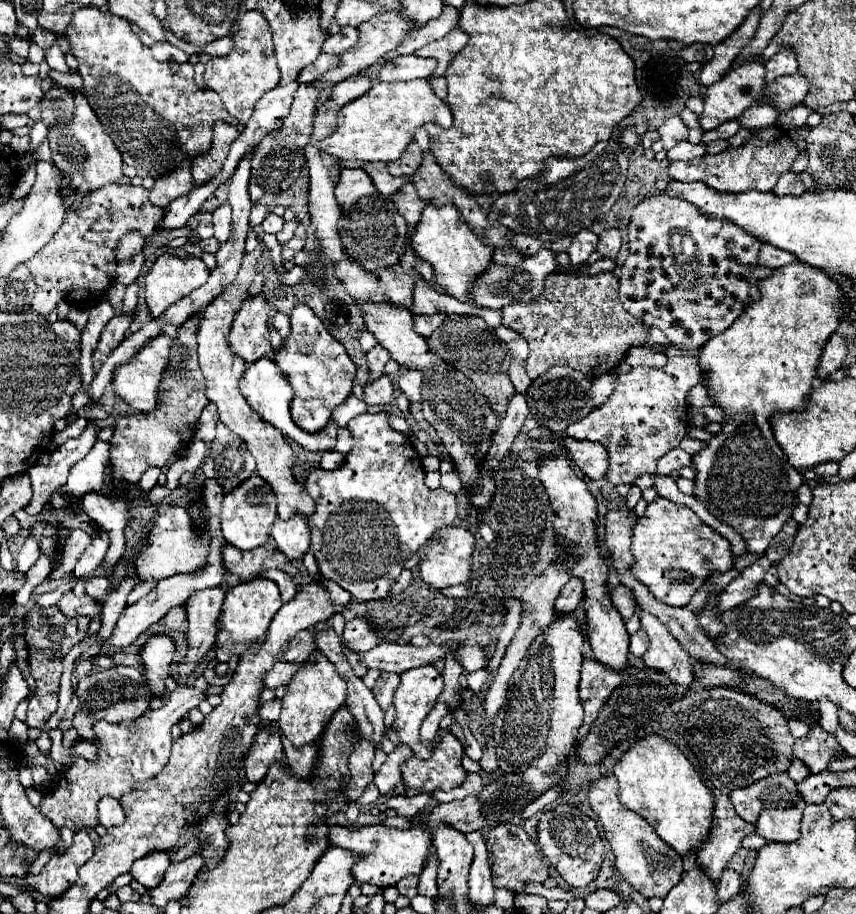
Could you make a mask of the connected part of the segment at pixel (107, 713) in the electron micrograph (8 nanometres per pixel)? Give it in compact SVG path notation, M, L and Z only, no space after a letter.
M118 665L108 671L96 671L90 677L82 679L76 685L76 697L80 707L74 715L74 729L78 735L90 743L96 743L94 737L94 721L108 721L108 723L122 723L132 721L150 711L150 689L146 685L144 675L134 667Z

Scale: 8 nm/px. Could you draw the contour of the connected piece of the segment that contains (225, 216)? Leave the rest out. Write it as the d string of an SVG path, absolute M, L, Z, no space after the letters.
M224 203L218 209L212 211L214 215L214 237L220 241L220 245L226 243L226 237L230 235L230 205Z

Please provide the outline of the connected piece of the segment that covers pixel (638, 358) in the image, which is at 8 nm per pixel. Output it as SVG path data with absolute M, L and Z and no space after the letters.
M642 347L630 349L630 353L626 353L624 359L628 365L646 365L646 367L662 367L666 365L666 355L664 353L654 353Z

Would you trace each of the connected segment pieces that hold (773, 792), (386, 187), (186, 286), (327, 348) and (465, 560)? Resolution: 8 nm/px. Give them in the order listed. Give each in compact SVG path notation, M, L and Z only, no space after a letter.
M778 773L774 777L756 781L750 787L734 789L730 799L736 813L748 823L756 823L762 809L786 809L802 803L798 787L788 773Z
M374 161L374 163L364 163L362 169L370 175L374 187L378 189L378 193L390 197L392 193L396 193L404 183L410 183L412 177L392 177L386 169L386 163L382 161Z
M164 253L160 255L152 269L146 273L146 287L144 287L144 293L146 293L146 303L148 303L148 309L152 313L152 317L160 317L172 303L180 301L182 297L186 297L190 291L202 287L206 281L208 281L208 269L204 265L204 261L196 255L188 255L184 259L176 257L176 255L170 255L170 253Z
M298 303L290 313L290 333L284 339L284 345L276 351L274 359L294 389L290 411L296 425L310 433L324 429L332 417L334 407L344 403L352 393L356 367L346 355L346 349L326 331L322 321L308 305Z
M446 527L434 533L424 547L422 561L418 565L418 575L430 587L450 587L458 583L468 583L470 569L472 569L472 551L474 551L474 537L464 527Z

